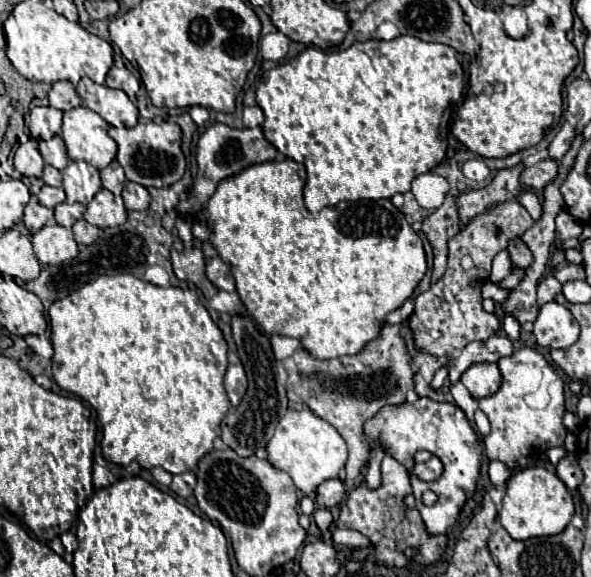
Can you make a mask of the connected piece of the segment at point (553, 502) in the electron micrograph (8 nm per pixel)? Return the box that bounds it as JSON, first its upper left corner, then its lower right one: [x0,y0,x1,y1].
[498,466,574,540]

